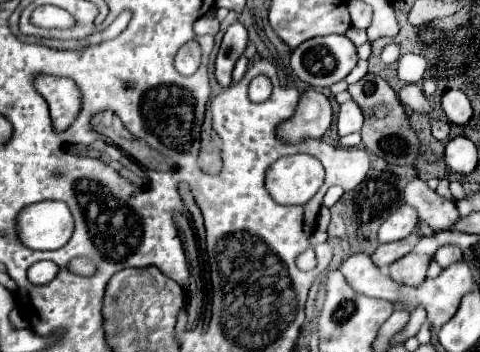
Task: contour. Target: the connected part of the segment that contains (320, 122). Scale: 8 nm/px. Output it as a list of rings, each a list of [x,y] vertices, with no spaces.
[[[307,89],[299,99],[295,115],[277,127],[277,137],[291,145],[303,139],[321,139],[331,127],[331,121],[333,111],[329,99],[319,91]]]

